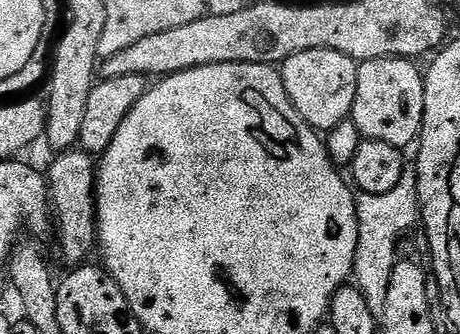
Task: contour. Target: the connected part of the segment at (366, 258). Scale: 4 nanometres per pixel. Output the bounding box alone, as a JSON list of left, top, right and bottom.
[352,168,420,316]

